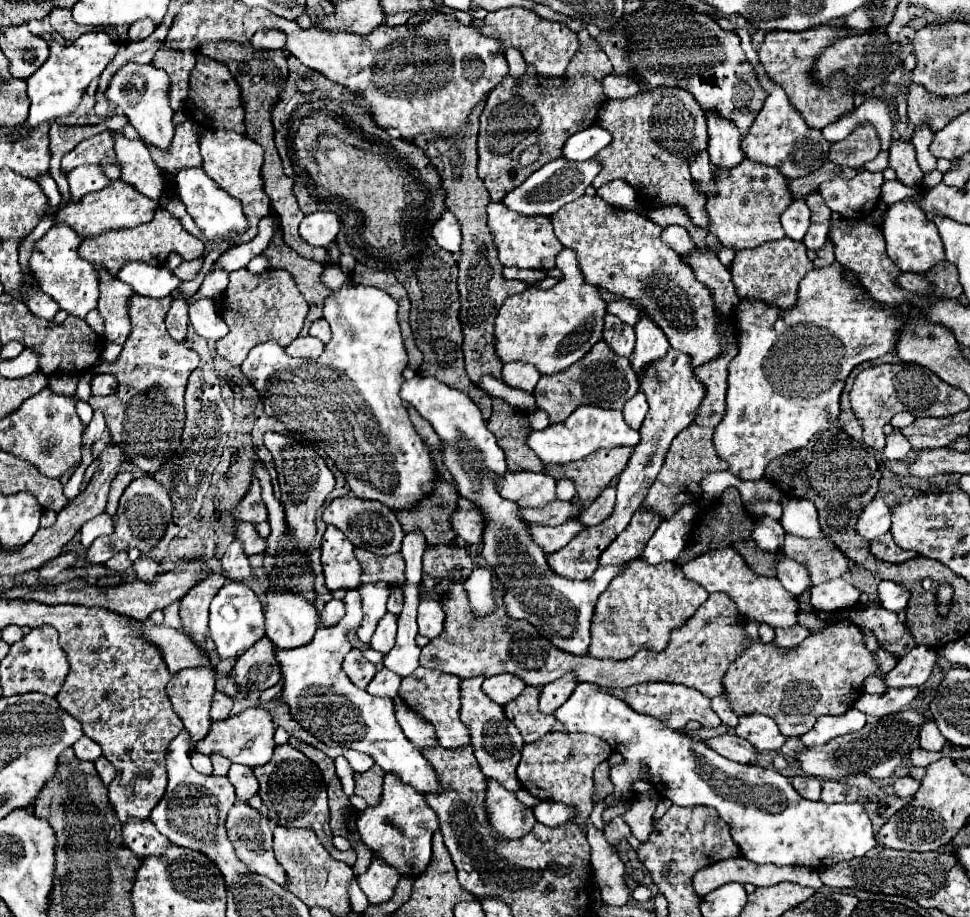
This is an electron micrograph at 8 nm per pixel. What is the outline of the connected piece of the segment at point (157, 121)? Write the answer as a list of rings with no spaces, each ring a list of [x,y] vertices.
[[[126,63],[120,67],[114,77],[108,83],[106,97],[116,103],[116,107],[122,109],[122,113],[128,117],[132,127],[138,131],[140,139],[146,145],[158,147],[160,151],[166,151],[174,137],[174,111],[168,105],[168,91],[170,91],[170,79],[166,71],[156,69],[152,65],[138,65],[138,63]]]

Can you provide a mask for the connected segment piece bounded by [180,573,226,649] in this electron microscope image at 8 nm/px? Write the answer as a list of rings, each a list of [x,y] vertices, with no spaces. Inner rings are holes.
[[[222,573],[208,575],[202,583],[194,585],[184,597],[180,605],[180,617],[184,623],[186,635],[190,635],[202,649],[206,649],[206,633],[208,633],[208,607],[214,595],[224,587],[226,577]]]

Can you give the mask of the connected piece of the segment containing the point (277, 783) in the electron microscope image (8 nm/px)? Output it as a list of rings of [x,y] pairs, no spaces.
[[[284,743],[274,749],[274,757],[270,763],[254,769],[254,775],[260,783],[260,797],[262,797],[262,803],[266,807],[266,815],[270,821],[286,829],[312,829],[334,859],[344,861],[350,867],[356,863],[356,853],[352,849],[338,851],[332,845],[332,831],[328,825],[326,783],[322,779],[318,765],[314,765],[304,753],[300,753],[292,745]]]

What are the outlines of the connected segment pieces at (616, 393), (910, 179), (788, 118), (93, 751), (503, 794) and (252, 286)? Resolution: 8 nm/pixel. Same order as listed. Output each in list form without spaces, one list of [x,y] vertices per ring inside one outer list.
[[[598,341],[586,357],[582,357],[574,367],[558,371],[554,375],[544,375],[534,389],[538,409],[544,409],[552,423],[564,421],[580,405],[596,405],[606,409],[622,409],[624,403],[638,393],[640,381],[634,373],[630,359],[616,355],[606,341]]]
[[[892,141],[890,145],[890,167],[896,171],[898,181],[902,181],[908,187],[922,187],[922,169],[916,163],[914,157],[914,145],[908,141]]]
[[[736,27],[736,33],[742,39],[742,49],[748,55],[748,59],[756,71],[756,77],[760,79],[760,85],[764,87],[764,91],[768,91],[768,99],[766,99],[762,111],[758,113],[758,119],[750,127],[748,135],[744,137],[742,149],[746,153],[746,157],[756,163],[762,163],[762,165],[776,167],[778,171],[782,171],[782,175],[786,175],[786,179],[798,179],[798,177],[804,177],[804,175],[816,171],[828,159],[830,143],[826,139],[822,139],[820,129],[812,129],[806,125],[804,117],[790,103],[790,99],[782,91],[782,87],[774,85],[772,79],[766,75],[764,67],[760,65],[760,61],[756,57],[756,49],[752,47],[752,35],[748,33],[748,29]]]
[[[86,735],[82,739],[78,739],[72,747],[74,747],[76,757],[82,759],[82,761],[96,761],[102,755],[100,745],[96,741],[92,741],[90,737],[86,737]]]
[[[488,781],[488,819],[498,829],[500,835],[508,839],[524,837],[536,825],[536,817],[532,809],[522,805],[514,793],[506,791],[502,785]]]
[[[238,269],[230,273],[230,285],[224,291],[224,299],[226,307],[230,307],[230,311],[224,315],[230,333],[224,339],[216,341],[216,351],[236,367],[258,343],[276,341],[282,347],[288,347],[302,331],[304,317],[308,313],[306,299],[286,271],[270,271],[266,279],[260,279],[256,275],[250,275],[246,269]]]

